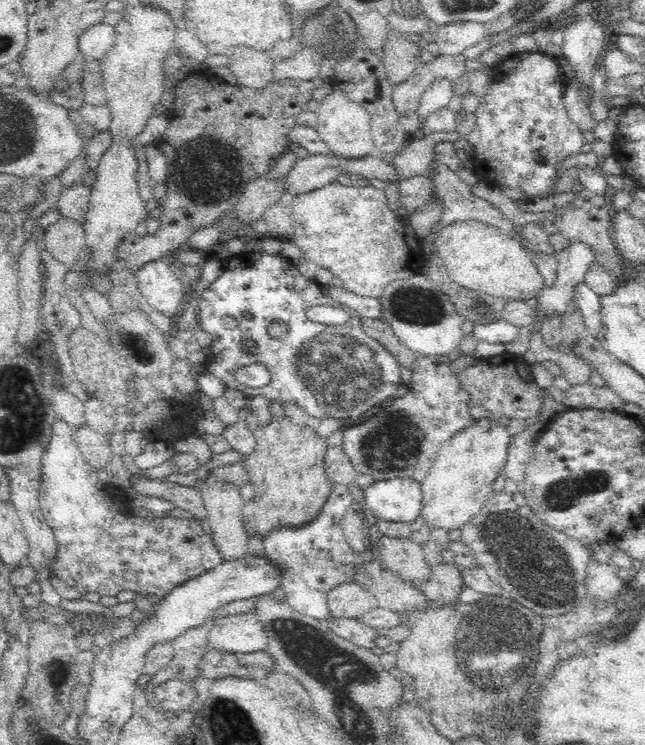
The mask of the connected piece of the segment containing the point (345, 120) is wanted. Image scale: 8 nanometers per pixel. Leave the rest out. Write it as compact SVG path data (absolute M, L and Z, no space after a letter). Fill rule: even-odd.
M334 87L318 104L316 112L319 115L316 129L328 147L329 154L348 158L364 158L377 154L371 132L370 113L360 103L349 100L344 91Z

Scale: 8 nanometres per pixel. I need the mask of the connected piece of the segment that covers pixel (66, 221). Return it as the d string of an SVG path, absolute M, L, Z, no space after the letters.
M60 217L55 224L45 228L46 250L61 262L66 270L77 264L82 246L86 244L85 228L71 218Z

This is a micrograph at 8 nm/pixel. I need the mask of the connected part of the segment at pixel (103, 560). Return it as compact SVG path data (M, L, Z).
M60 419L54 422L52 429L51 440L42 460L39 503L45 521L56 538L58 556L52 564L56 577L75 588L82 596L96 593L100 596L116 597L121 590L129 590L156 594L161 599L183 582L223 564L212 535L207 534L194 519L158 515L134 517L132 514L122 513L122 506L110 510L110 500L100 494L104 488L98 479L98 469L88 464L73 438L76 429Z

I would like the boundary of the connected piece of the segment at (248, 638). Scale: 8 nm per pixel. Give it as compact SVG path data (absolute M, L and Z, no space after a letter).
M256 612L218 618L207 639L210 648L234 654L266 651L269 641Z

